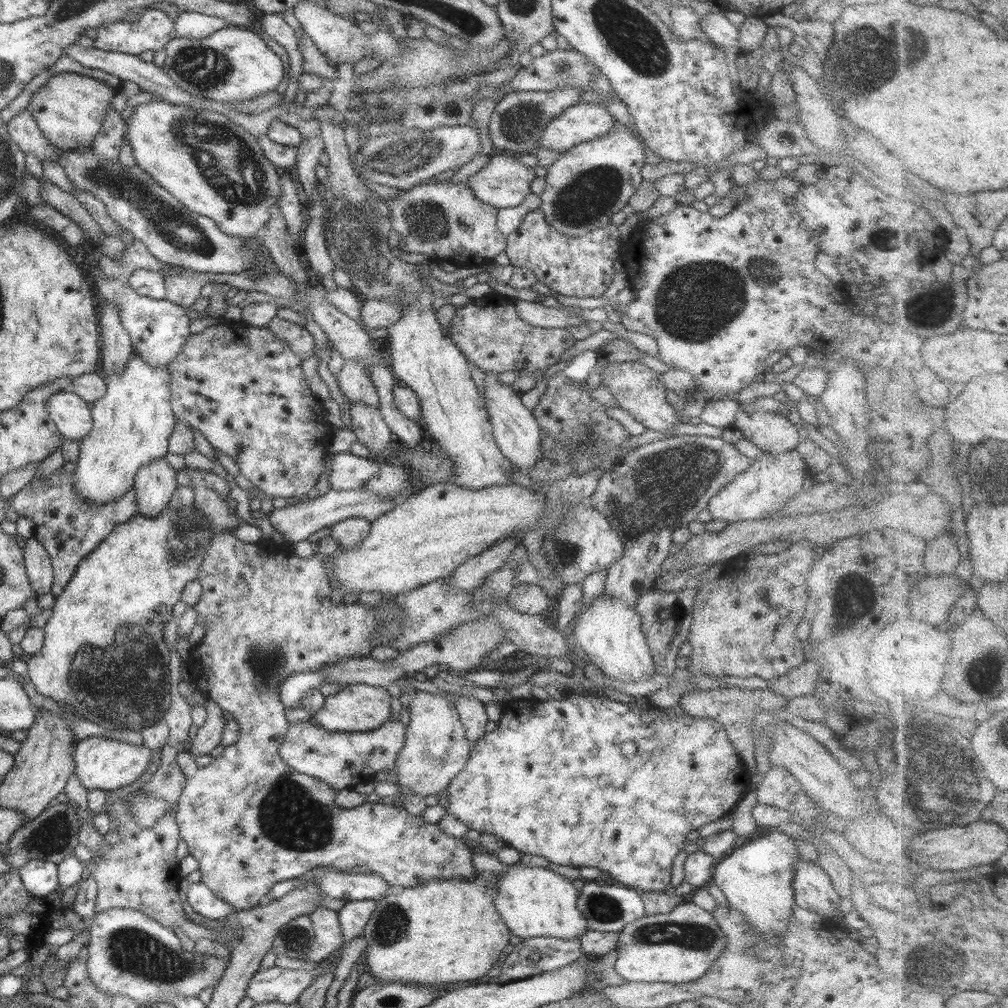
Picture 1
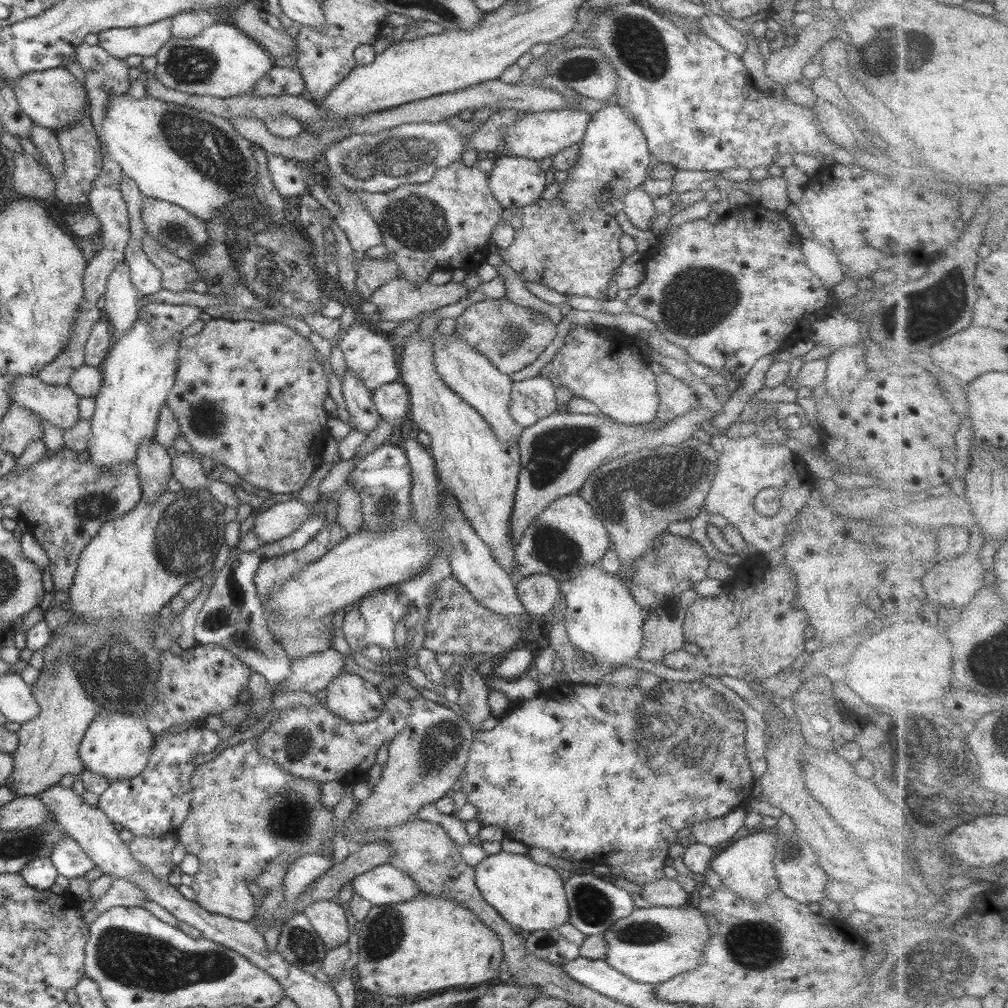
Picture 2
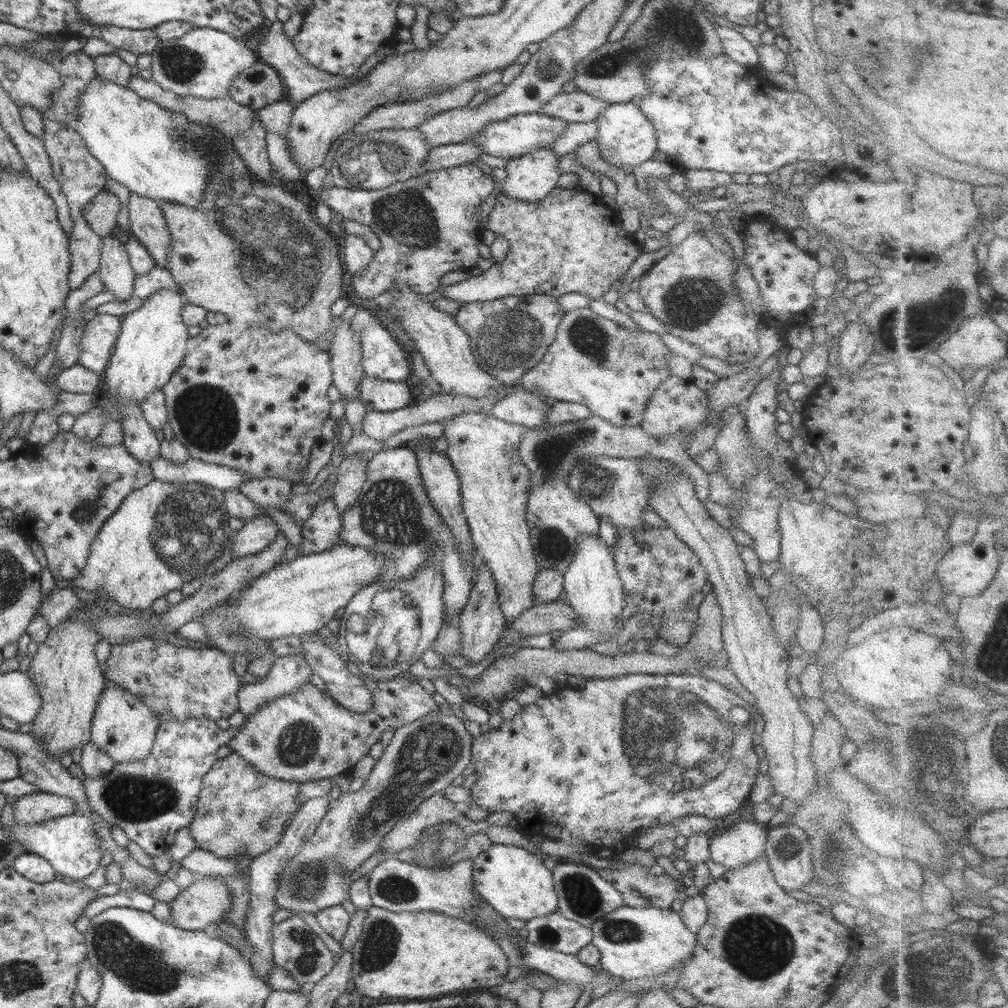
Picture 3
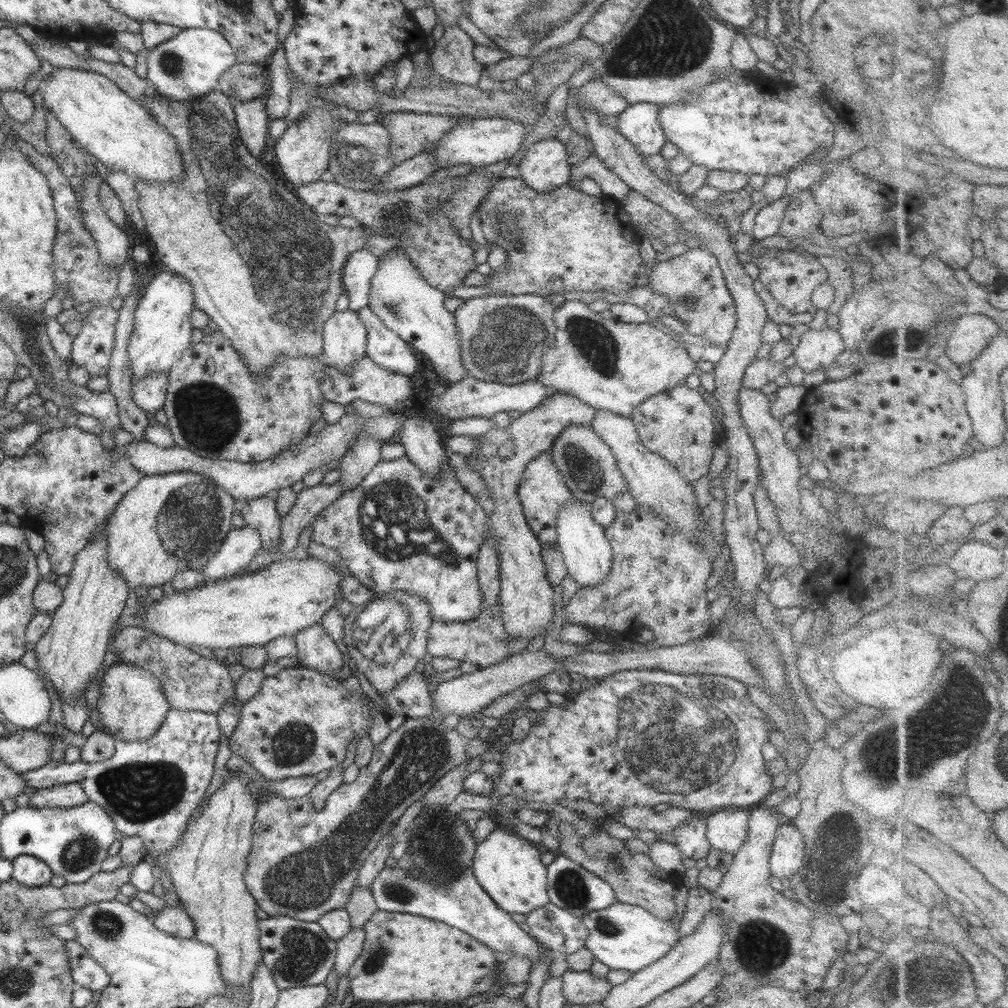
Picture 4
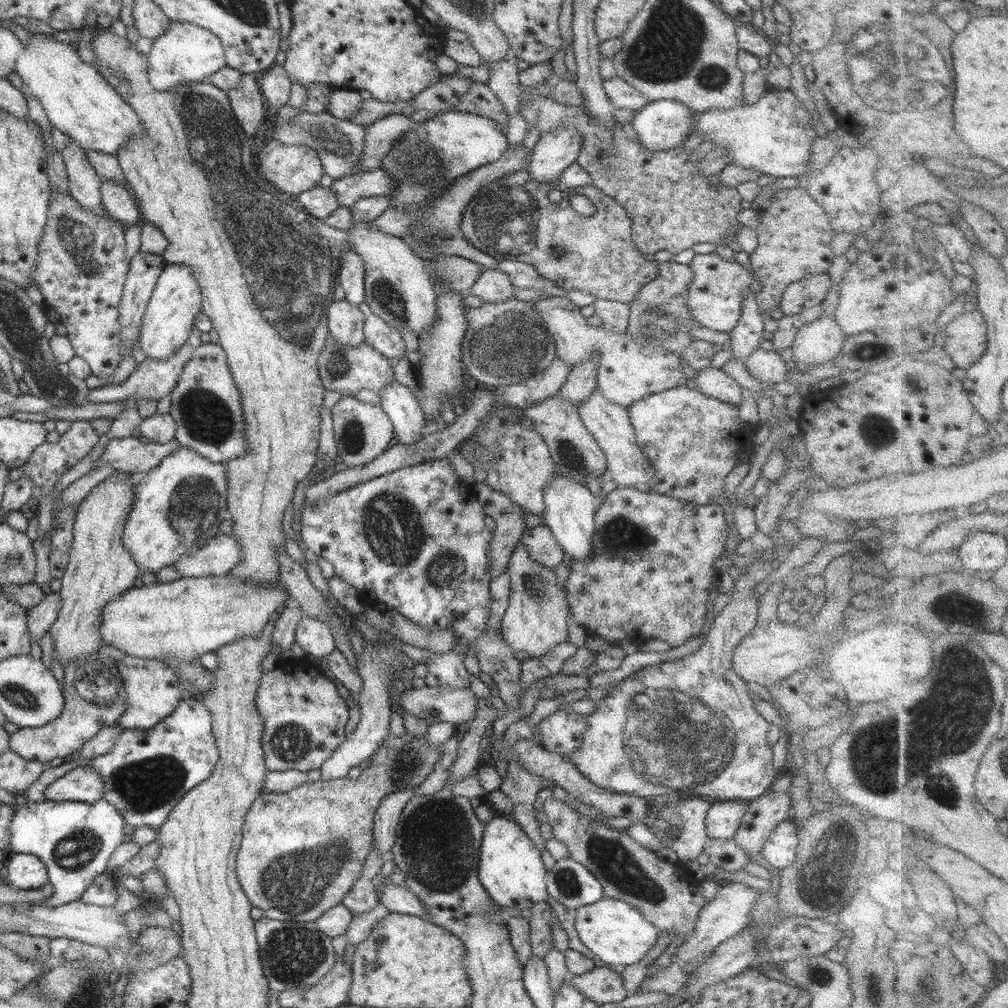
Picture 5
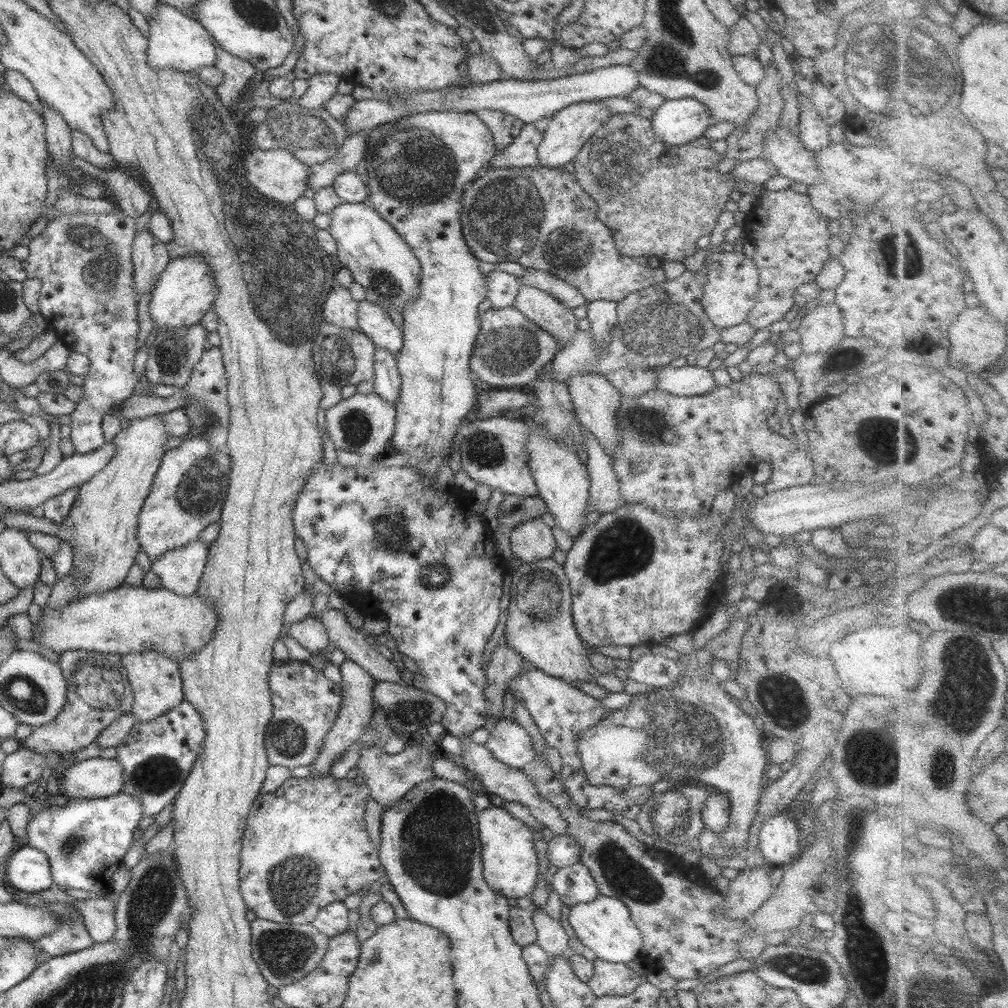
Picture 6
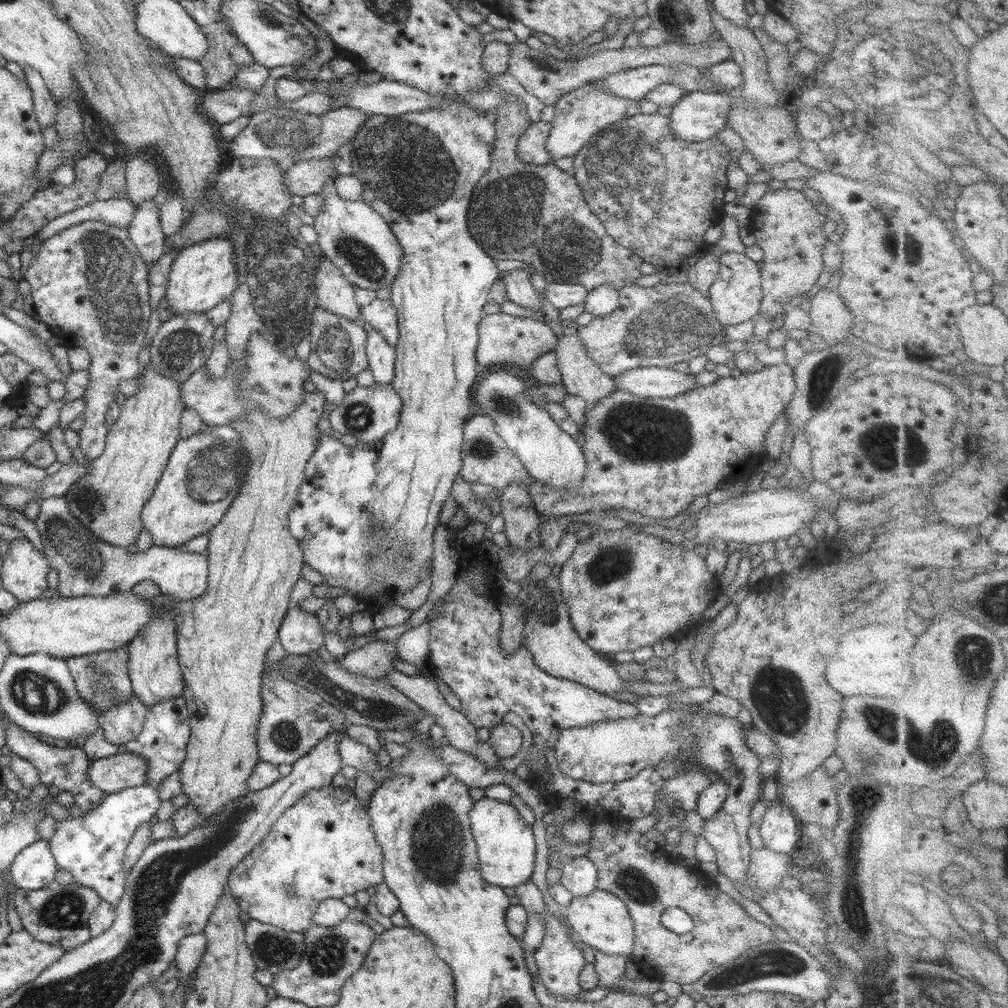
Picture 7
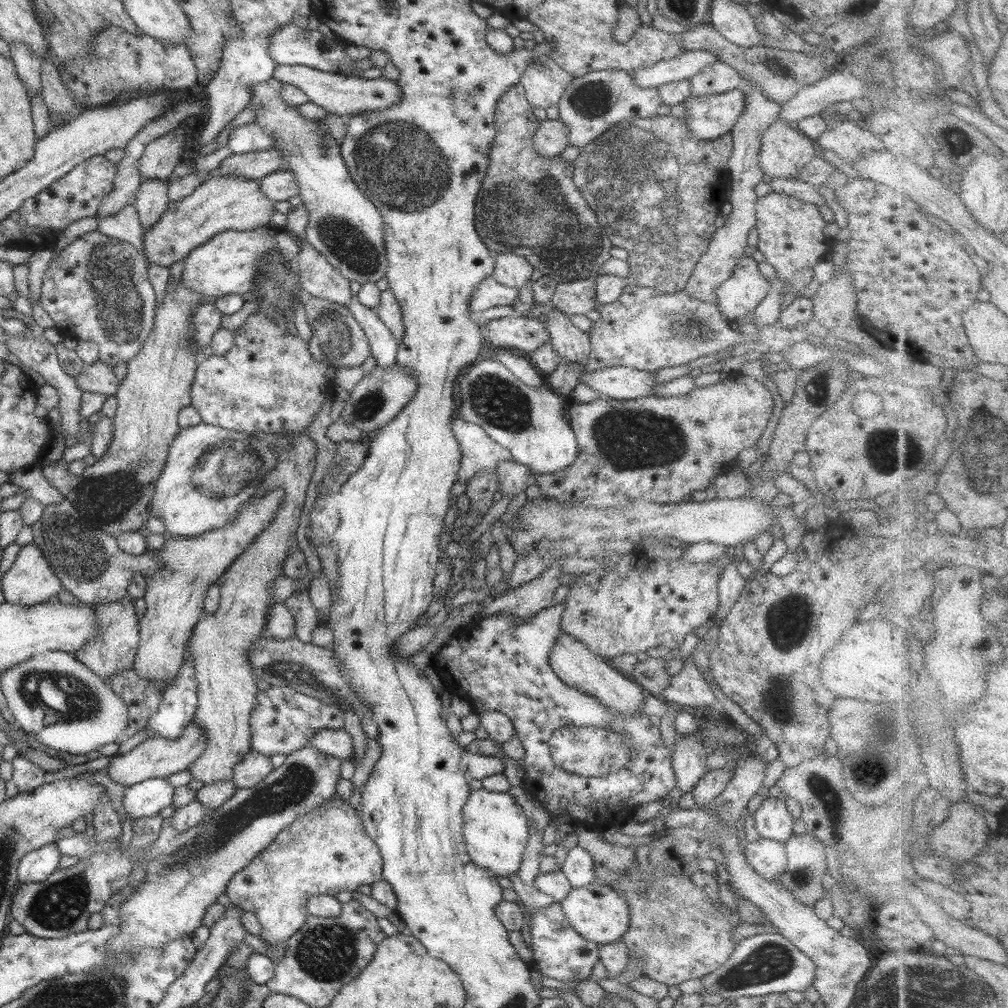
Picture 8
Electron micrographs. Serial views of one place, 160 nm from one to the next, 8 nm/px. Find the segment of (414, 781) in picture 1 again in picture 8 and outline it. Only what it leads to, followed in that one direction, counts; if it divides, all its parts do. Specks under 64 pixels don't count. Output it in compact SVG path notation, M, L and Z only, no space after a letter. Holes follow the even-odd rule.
M335 795L322 806L299 816L290 826L281 830L276 838L253 858L248 866L237 872L226 890L233 905L242 912L252 912L262 927L262 939L269 946L276 942L286 942L310 918L307 901L312 896L326 895L335 897L342 891L356 891L359 886L371 886L383 880L383 858L378 845L369 837L362 824L362 819L356 815L348 800Z

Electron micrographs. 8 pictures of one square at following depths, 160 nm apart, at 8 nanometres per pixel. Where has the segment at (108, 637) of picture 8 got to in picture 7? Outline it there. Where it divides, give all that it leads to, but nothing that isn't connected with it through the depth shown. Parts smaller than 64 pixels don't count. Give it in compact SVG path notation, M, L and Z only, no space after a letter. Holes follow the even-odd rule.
M124 645L119 649L66 658L80 698L85 703L90 703L98 712L106 712L115 704L128 700L133 695L128 668L129 656L129 645Z

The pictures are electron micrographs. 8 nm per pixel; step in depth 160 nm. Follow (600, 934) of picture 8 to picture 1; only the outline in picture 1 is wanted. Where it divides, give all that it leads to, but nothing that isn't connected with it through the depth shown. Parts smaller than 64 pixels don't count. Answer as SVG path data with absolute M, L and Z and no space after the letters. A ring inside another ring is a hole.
M682 903L668 914L646 915L618 932L615 970L627 982L686 984L708 974L728 946L713 914L694 903Z

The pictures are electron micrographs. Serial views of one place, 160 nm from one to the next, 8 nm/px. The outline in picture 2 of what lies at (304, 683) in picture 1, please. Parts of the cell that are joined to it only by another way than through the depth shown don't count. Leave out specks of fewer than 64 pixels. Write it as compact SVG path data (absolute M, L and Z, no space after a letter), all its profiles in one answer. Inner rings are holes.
M312 513L296 531L271 544L260 545L251 552L242 552L236 547L230 552L226 566L216 575L208 599L199 612L194 627L194 638L200 644L217 644L241 659L252 672L262 674L271 688L277 686L289 675L289 654L275 639L269 629L269 622L258 596L254 582L260 563L265 559L284 556L285 552L300 550L326 524L325 513Z

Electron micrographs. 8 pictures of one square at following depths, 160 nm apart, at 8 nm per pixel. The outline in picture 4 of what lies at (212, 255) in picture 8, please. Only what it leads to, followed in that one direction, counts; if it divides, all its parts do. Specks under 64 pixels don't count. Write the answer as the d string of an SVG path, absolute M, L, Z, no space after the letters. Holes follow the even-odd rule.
M162 271L147 284L135 312L135 327L128 343L133 372L132 380L153 372L169 372L172 365L182 358L184 350L191 345L193 326L191 314L195 308L192 283L172 271Z

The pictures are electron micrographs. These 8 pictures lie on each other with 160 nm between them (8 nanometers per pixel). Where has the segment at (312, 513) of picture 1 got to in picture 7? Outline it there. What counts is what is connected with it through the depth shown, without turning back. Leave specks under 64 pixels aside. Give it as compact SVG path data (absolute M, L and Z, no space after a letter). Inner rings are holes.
M63 497L46 498L35 520L42 535L45 558L50 568L58 573L58 596L74 598L80 596L110 596L126 594L141 582L152 582L161 594L172 595L178 601L200 598L209 589L208 558L206 553L186 553L179 548L152 546L144 552L130 554L125 549L110 546L96 538L69 509Z

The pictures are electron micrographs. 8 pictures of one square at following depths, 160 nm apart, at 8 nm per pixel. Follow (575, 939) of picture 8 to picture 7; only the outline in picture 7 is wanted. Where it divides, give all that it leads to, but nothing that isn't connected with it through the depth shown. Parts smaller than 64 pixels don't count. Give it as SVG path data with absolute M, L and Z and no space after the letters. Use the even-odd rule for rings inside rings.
M549 915L546 918L545 930L546 934L539 944L540 948L536 948L534 952L538 965L538 976L550 994L562 994L567 996L568 1000L581 1000L584 990L579 985L579 978L580 972L587 964L582 950L576 948L568 937L568 926L564 926L556 916Z

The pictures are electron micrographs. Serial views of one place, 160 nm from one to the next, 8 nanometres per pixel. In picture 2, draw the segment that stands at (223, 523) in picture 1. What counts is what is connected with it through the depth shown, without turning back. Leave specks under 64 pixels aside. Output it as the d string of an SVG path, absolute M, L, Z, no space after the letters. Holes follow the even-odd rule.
M177 453L171 462L173 478L182 485L183 489L200 490L208 486L208 477L196 454Z

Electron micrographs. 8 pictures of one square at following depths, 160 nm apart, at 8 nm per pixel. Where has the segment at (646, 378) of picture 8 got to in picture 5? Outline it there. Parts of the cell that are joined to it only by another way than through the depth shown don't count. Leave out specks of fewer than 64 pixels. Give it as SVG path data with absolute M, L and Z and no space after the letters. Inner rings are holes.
M708 367L698 371L695 377L688 379L687 385L694 386L702 394L715 398L718 402L737 407L742 402L741 386L722 369Z

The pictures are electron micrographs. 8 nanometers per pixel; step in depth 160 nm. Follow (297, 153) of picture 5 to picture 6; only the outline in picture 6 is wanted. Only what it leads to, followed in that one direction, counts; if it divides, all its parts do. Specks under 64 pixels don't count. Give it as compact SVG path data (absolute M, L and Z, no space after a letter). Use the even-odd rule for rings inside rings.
M282 148L254 149L251 153L246 154L243 164L249 184L262 196L274 202L285 206L292 205L308 189L307 180L310 166L300 162L291 152Z

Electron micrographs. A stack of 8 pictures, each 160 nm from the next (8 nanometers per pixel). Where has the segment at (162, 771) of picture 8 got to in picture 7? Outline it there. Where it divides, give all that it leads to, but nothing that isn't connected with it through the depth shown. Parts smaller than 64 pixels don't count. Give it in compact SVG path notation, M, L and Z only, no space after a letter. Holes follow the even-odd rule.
M126 751L108 758L93 761L89 767L91 783L105 794L144 785L147 781L147 760Z

